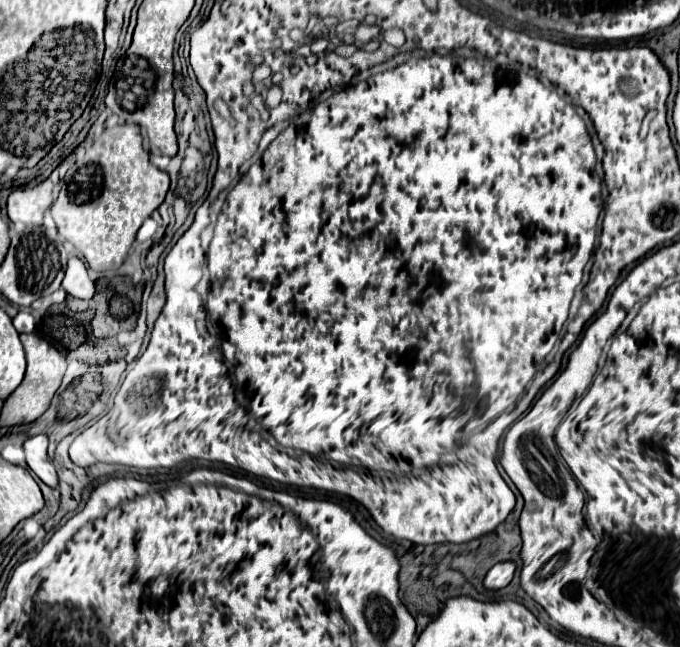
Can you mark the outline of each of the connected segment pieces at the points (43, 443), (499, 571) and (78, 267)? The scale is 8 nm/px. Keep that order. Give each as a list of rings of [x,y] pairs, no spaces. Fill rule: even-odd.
[[[35,435],[25,441],[25,455],[29,469],[49,487],[57,485],[57,471],[47,457],[47,435]]]
[[[503,561],[503,563],[497,563],[495,567],[489,569],[489,573],[485,575],[485,587],[487,589],[503,589],[511,583],[513,579],[513,573],[515,573],[515,563],[511,561]]]
[[[71,257],[65,279],[63,279],[63,289],[77,299],[91,299],[95,295],[95,283],[87,275],[87,267],[79,257]]]

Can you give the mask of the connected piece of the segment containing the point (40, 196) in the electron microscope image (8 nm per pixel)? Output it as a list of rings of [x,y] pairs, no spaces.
[[[47,179],[35,187],[17,187],[7,199],[7,215],[13,223],[41,225],[43,213],[53,203],[53,181]]]

